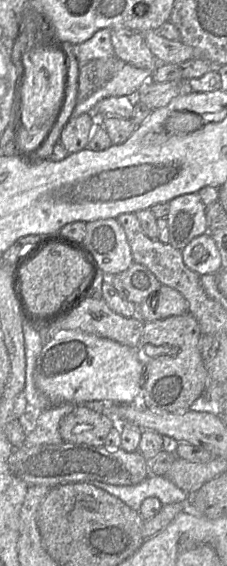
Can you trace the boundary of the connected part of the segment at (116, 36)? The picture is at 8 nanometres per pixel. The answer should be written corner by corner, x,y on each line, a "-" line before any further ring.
128,28
111,29
115,56
137,68
155,70
159,62
146,44
142,33

